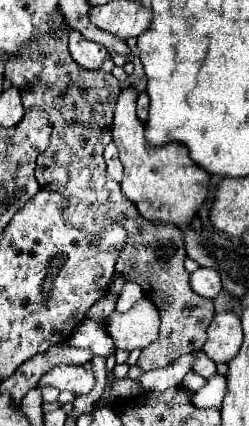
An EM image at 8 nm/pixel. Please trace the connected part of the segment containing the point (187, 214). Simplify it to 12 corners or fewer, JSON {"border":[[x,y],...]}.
{"border":[[137,92],[115,106],[123,194],[155,224],[187,226],[211,174],[183,144],[151,146]]}

